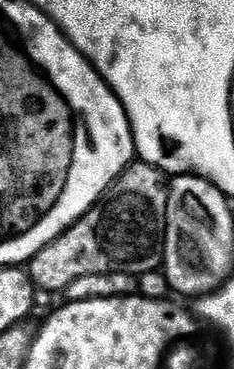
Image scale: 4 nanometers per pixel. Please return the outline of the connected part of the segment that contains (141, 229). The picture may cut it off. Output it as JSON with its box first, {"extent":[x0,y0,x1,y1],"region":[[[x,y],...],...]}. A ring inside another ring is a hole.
{"extent":[28,163,168,294],"region":[[[131,163],[110,189],[92,208],[74,224],[66,229],[52,243],[48,243],[28,263],[31,281],[39,290],[61,294],[75,279],[83,275],[104,275],[105,273],[143,273],[157,270],[163,264],[163,241],[166,229],[166,197],[168,185],[162,170],[145,163]]]}

